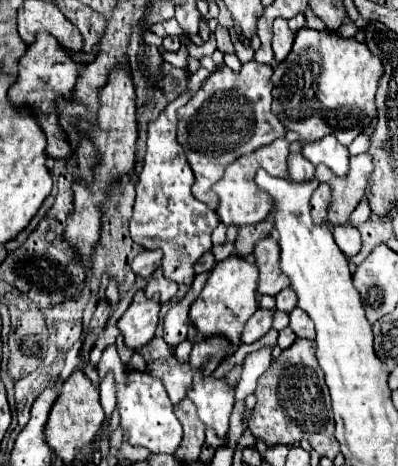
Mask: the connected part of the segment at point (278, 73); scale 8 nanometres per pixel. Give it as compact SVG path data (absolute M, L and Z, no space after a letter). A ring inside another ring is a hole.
M303 27L297 31L295 45L287 59L273 69L271 111L287 129L299 135L301 143L333 135L339 143L349 145L377 115L373 99L381 75L381 59L373 55L365 43Z

